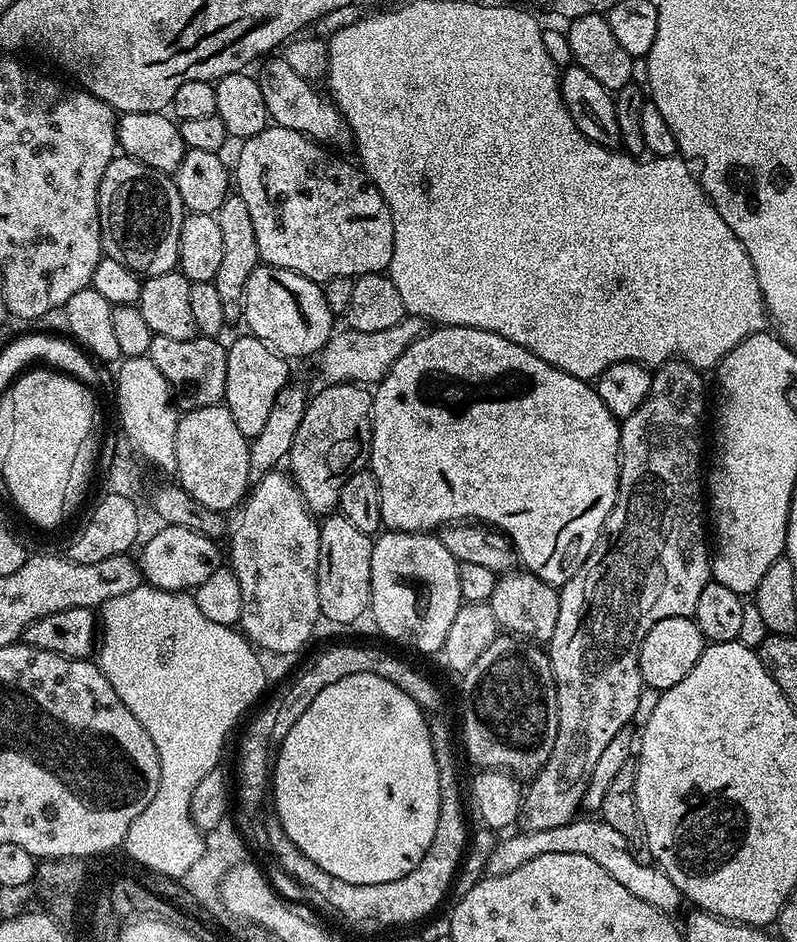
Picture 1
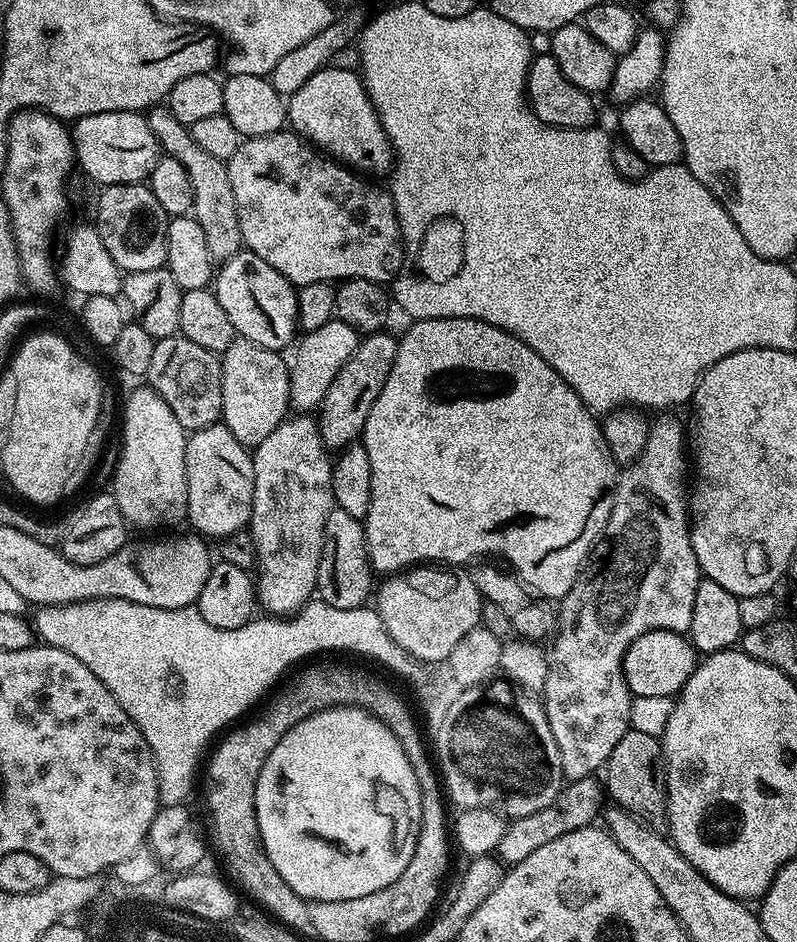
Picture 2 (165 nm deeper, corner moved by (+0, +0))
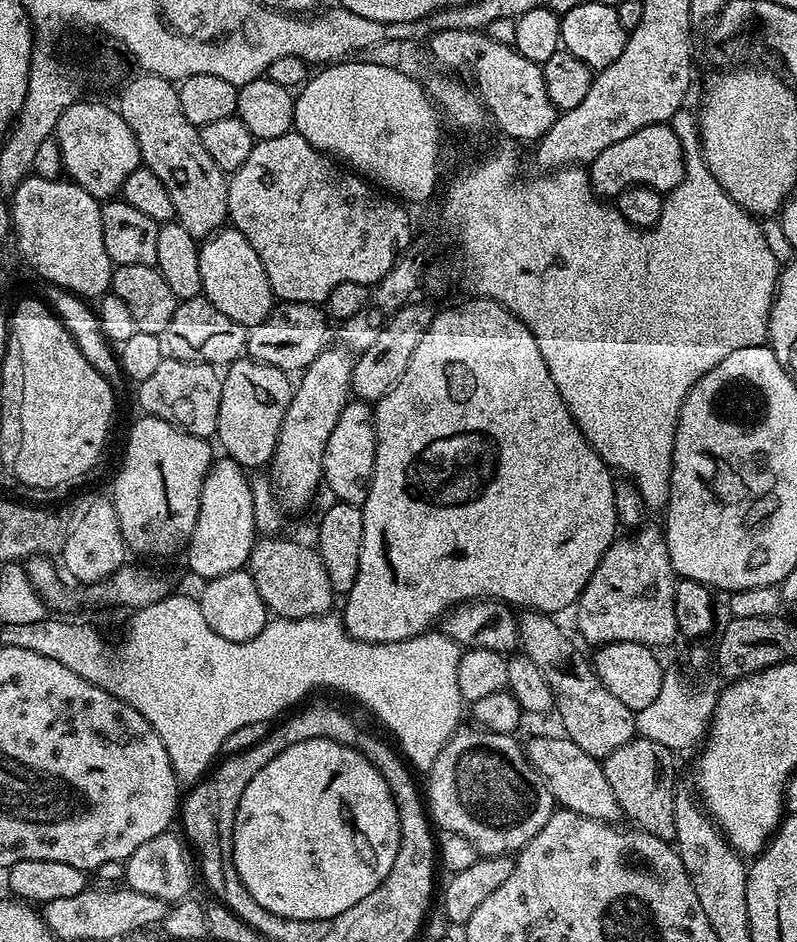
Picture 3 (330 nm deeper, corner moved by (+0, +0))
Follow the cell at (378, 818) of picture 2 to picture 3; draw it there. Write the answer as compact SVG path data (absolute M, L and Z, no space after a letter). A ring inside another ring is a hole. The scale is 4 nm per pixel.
M310 738L306 742L298 742L278 758L266 762L258 774L246 786L240 803L235 805L236 821L231 821L230 835L232 837L232 864L238 870L240 884L246 886L250 898L258 902L258 906L264 906L270 910L270 914L278 914L282 918L291 920L310 920L313 922L331 922L338 914L350 910L354 902L362 902L366 894L370 894L383 880L388 877L394 866L394 858L398 858L398 846L400 845L400 812L396 809L396 800L392 797L392 788L388 785L386 777L380 773L381 769L372 764L357 748L351 748L345 744L339 744L326 738Z

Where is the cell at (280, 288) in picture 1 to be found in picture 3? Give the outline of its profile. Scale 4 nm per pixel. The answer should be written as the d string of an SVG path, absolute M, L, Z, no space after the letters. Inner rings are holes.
M225 226L214 236L200 244L200 269L202 270L202 296L209 300L226 318L251 326L262 322L274 307L272 287L266 278L262 258L237 228Z

